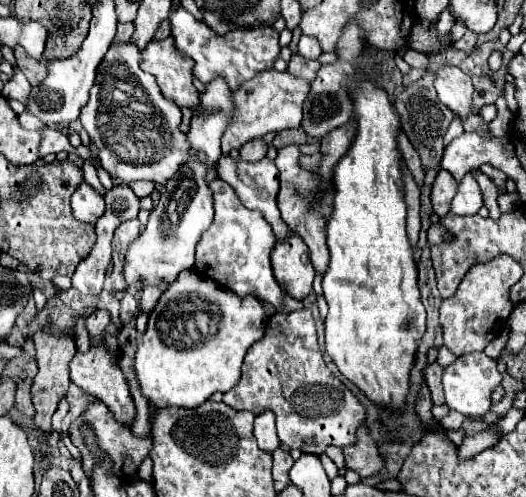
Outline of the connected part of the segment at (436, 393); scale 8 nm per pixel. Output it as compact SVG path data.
M434 362L426 368L426 384L430 388L432 402L435 405L442 405L445 403L444 392L442 388L442 372L444 368Z

